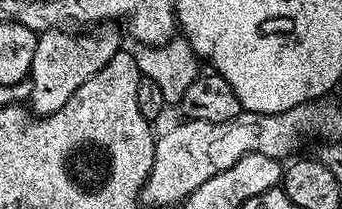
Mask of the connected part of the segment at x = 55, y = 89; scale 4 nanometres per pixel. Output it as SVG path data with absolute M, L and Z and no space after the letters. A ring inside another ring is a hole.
M56 27L39 33L37 51L33 51L33 67L29 78L31 85L30 108L36 114L46 115L53 111L61 111L65 103L85 83L85 79L93 79L113 55L120 52L119 33L115 27L95 27L90 31L68 31Z

